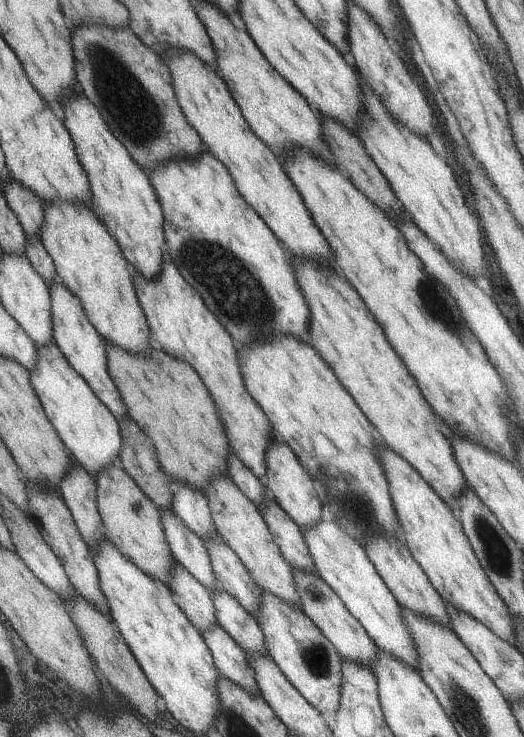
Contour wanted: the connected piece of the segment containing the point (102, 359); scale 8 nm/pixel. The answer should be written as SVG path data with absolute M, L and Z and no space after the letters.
M60 281L50 284L49 293L51 298L52 342L58 345L69 365L84 378L100 402L103 402L108 410L112 411L118 422L123 421L128 417L127 408L108 372L106 342L103 336L100 336L100 333L92 326L83 309L82 301Z

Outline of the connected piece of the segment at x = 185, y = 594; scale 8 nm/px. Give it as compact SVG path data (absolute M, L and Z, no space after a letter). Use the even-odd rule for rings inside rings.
M180 563L173 566L168 586L176 604L201 634L217 624L211 592Z

